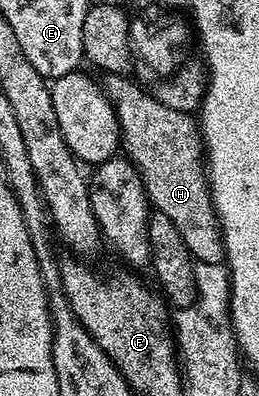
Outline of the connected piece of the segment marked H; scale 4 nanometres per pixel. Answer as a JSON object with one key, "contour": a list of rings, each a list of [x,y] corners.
{"contour":[[[106,72],[99,77],[98,83],[107,94],[108,101],[116,107],[122,148],[142,178],[148,203],[174,222],[193,261],[219,264],[224,260],[224,236],[220,233],[220,220],[208,188],[200,125],[189,113],[163,105],[149,89],[147,92],[139,88],[128,78],[119,72]]]}

